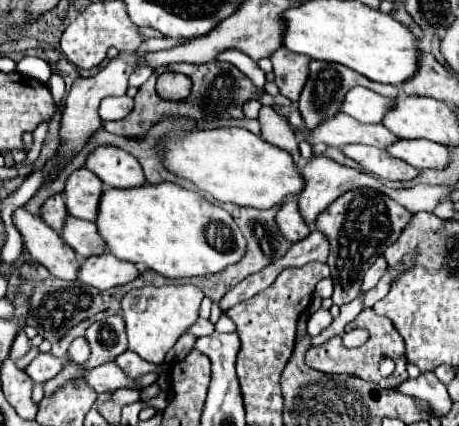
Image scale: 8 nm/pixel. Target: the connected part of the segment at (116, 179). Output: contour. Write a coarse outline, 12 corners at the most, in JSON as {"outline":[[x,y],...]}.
{"outline":[[98,146],[86,168],[110,188],[146,182],[134,156]]}

